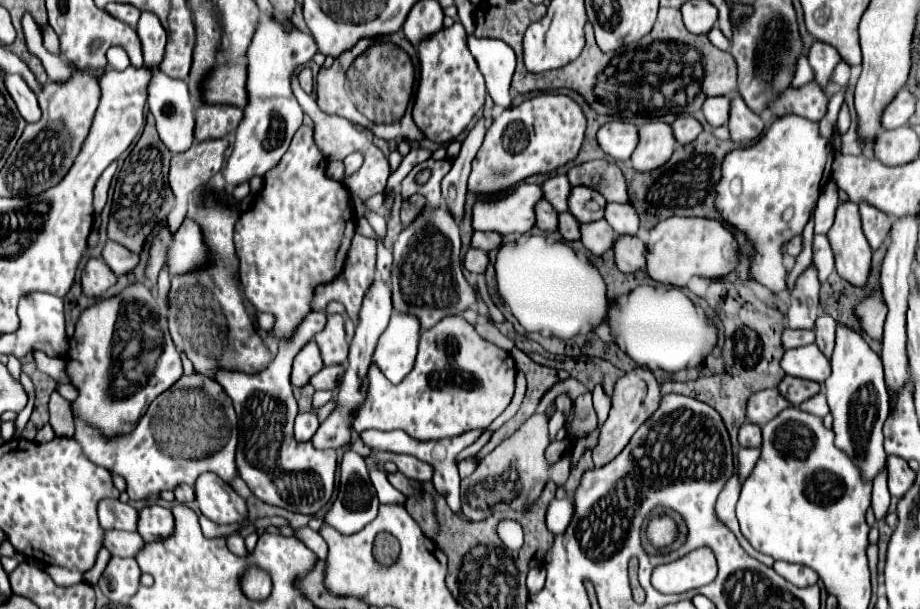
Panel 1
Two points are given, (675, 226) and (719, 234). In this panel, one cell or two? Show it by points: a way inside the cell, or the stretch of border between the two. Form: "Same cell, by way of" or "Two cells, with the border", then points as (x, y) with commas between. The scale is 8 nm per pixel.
Same cell, by way of (700, 247)

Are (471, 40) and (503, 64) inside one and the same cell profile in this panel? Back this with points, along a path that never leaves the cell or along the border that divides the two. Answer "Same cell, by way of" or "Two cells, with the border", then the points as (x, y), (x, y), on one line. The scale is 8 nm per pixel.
Same cell, by way of (501, 68)

